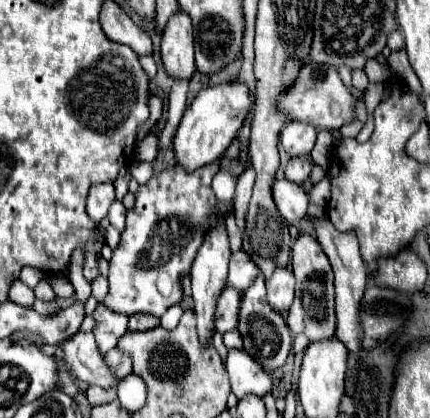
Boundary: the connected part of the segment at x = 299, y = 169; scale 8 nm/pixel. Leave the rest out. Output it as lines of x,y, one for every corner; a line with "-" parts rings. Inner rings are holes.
290,158
286,168
286,178
296,184
304,184
310,176
310,170
312,170
312,164
308,158

